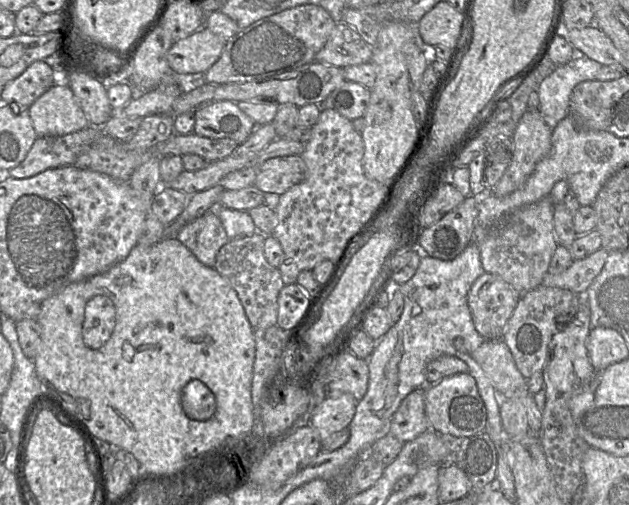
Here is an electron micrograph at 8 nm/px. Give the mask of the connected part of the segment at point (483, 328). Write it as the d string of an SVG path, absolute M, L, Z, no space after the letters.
M484 272L468 292L468 306L476 330L485 340L502 339L521 294L498 275Z

